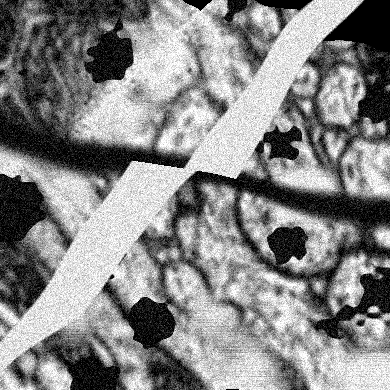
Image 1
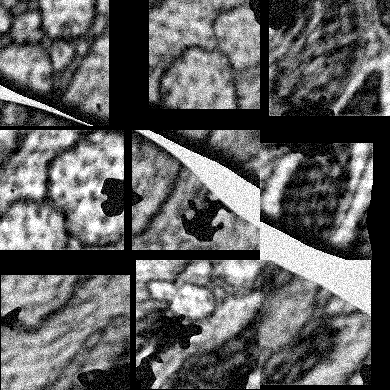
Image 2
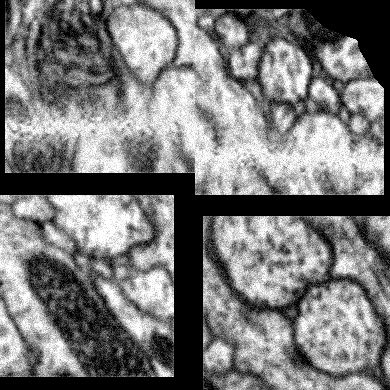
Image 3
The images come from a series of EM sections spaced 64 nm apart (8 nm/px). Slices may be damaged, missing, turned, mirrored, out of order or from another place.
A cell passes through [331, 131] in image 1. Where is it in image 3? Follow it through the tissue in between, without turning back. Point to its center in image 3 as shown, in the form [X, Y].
[284, 117]

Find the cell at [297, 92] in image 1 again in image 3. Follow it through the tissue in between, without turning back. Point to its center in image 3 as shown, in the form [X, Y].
[243, 62]

